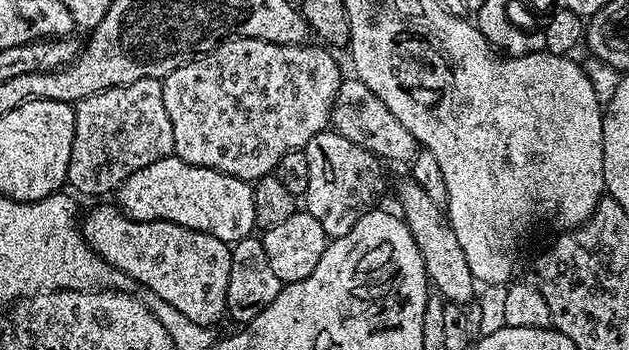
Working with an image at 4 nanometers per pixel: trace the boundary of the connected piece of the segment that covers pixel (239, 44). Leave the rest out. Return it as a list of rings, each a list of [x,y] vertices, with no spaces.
[[[236,36],[219,44],[213,52],[178,66],[162,80],[162,102],[166,102],[166,114],[170,114],[170,126],[174,126],[175,156],[199,168],[218,170],[249,182],[273,175],[286,154],[301,151],[314,134],[329,127],[342,73],[339,62],[327,51],[331,52],[312,42],[275,44]]]

